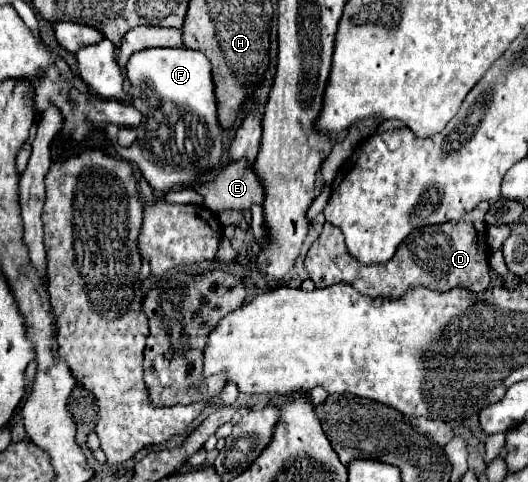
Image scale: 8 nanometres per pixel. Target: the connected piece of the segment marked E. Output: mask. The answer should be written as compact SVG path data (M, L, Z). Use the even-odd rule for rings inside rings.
M246 159L230 163L216 179L202 183L196 191L204 197L204 205L212 211L224 209L240 209L246 211L252 205L262 205L264 201L264 185Z

